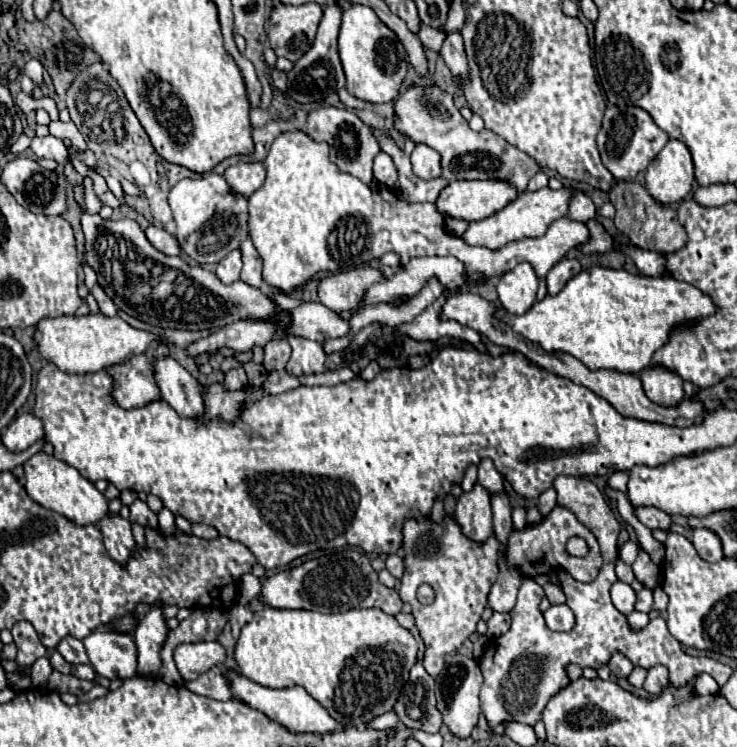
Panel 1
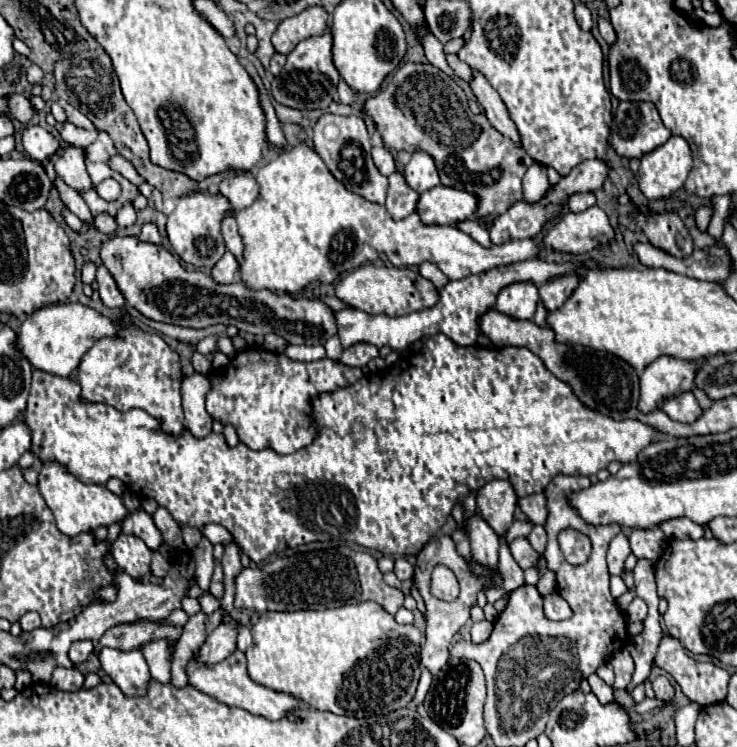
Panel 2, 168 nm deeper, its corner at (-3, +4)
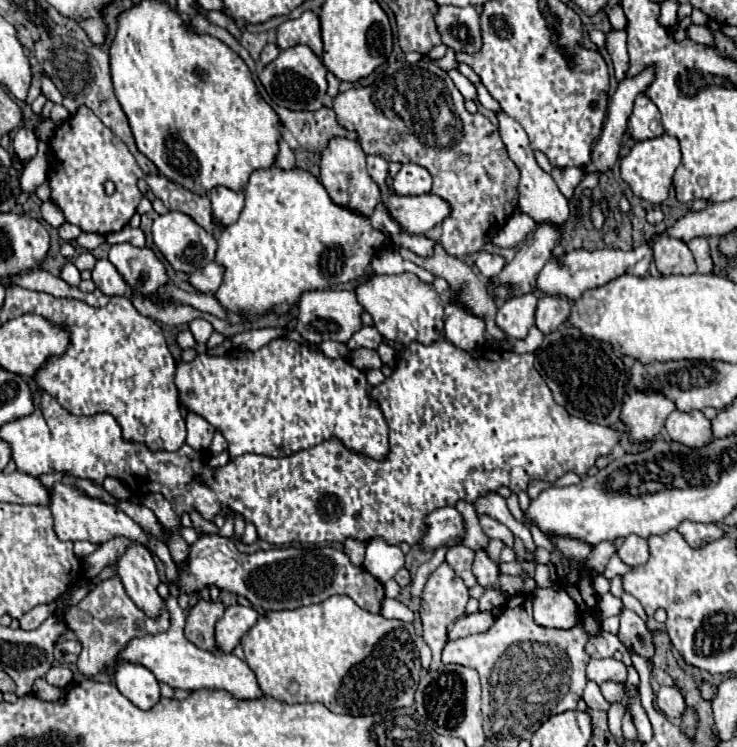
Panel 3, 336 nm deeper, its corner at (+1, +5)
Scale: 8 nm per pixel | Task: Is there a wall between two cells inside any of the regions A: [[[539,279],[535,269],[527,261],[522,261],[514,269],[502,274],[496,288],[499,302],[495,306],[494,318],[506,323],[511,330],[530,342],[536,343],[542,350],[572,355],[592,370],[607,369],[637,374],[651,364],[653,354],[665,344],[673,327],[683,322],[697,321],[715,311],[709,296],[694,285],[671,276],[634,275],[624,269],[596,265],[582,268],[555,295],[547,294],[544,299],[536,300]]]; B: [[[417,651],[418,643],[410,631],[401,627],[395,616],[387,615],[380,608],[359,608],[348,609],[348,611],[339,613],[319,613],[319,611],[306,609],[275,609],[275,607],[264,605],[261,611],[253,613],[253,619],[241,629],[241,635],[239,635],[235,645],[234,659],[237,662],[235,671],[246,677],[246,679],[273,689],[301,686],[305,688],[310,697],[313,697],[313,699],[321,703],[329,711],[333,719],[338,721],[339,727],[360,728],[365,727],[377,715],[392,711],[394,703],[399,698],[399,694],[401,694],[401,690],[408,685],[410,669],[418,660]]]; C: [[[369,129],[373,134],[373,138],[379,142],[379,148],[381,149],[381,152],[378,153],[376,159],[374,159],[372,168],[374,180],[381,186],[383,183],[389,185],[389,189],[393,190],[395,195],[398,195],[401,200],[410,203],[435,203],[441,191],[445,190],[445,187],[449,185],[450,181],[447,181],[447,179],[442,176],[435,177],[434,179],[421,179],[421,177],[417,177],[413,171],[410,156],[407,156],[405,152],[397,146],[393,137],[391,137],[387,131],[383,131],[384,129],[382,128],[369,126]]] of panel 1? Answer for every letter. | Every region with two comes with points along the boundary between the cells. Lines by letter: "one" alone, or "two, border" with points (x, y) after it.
A: two, border (536, 300), (526, 311), (520, 314), (509, 311), (498, 303)
B: one
C: two, border (381, 152), (384, 152), (391, 159), (398, 173), (393, 189)

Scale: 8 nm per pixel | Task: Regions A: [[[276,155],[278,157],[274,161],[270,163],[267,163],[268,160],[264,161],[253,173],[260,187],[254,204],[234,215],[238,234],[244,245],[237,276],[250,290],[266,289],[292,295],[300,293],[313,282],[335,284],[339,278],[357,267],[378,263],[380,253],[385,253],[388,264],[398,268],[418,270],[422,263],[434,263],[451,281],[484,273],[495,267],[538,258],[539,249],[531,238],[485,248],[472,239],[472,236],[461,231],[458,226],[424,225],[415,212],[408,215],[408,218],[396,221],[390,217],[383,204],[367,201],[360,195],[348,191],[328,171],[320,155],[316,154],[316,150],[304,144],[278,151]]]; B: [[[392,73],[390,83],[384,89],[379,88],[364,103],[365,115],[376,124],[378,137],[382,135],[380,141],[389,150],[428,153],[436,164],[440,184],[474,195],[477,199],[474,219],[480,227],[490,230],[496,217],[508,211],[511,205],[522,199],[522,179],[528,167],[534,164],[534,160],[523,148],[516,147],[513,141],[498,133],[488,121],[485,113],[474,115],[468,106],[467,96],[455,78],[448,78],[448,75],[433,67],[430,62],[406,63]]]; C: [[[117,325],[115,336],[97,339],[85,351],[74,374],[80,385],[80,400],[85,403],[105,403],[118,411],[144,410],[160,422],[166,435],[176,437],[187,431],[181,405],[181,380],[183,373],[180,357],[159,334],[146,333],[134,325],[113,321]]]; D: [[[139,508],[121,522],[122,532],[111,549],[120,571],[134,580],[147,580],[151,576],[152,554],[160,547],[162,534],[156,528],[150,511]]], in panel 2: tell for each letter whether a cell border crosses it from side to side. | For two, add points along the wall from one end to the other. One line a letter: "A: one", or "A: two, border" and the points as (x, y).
A: one
B: one
C: one
D: two, border (121, 532), (138, 536), (153, 551)

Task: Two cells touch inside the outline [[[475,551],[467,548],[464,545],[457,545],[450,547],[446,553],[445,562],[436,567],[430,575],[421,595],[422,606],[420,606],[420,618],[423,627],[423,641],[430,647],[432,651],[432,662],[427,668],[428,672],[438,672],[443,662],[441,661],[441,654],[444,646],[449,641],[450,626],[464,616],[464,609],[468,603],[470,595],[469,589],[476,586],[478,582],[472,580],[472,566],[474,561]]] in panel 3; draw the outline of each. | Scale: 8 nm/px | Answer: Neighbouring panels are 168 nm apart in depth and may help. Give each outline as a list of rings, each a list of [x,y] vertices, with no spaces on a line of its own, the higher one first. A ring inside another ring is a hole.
[[[457,545],[450,547],[445,556],[445,561],[448,562],[458,576],[461,576],[462,580],[464,580],[464,585],[468,589],[478,584],[476,580],[472,580],[472,570],[470,570],[470,566],[472,566],[474,561],[474,555],[475,551],[471,550],[471,548],[467,548],[464,545]]]
[[[442,562],[440,566],[436,567],[430,575],[421,595],[422,606],[420,606],[420,618],[423,627],[423,641],[430,647],[432,651],[432,662],[427,668],[428,672],[438,672],[443,662],[441,661],[441,654],[444,646],[449,641],[450,626],[464,616],[464,609],[468,603],[470,595],[469,589],[464,585],[464,580],[458,576],[450,567],[448,562]]]

